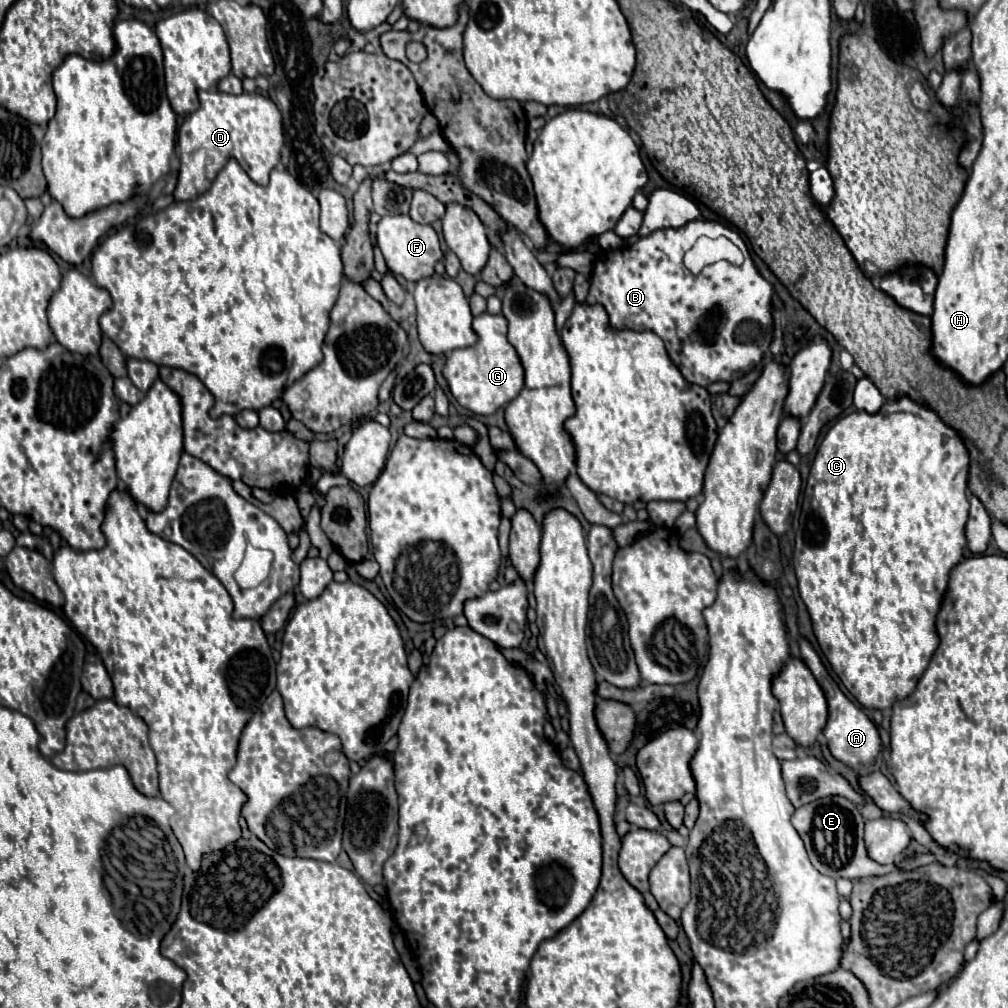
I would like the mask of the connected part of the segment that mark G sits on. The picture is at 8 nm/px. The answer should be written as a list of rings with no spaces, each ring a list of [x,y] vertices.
[[[477,315],[473,319],[473,331],[477,333],[477,343],[469,349],[451,351],[443,367],[443,377],[461,407],[477,415],[493,415],[523,389],[523,369],[513,345],[507,341],[507,325],[503,315]]]

